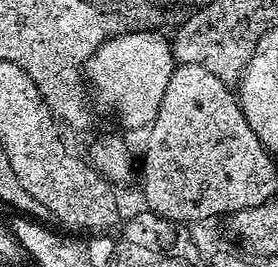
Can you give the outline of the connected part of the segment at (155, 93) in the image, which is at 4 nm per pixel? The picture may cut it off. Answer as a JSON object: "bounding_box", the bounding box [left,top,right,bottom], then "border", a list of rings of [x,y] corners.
{"bounding_box":[84,29,175,131],"border":[[[139,29],[116,35],[107,43],[101,43],[86,62],[84,75],[89,90],[98,94],[99,101],[108,110],[114,111],[115,117],[128,130],[138,131],[141,127],[142,130],[149,128],[154,122],[175,66],[171,44],[153,35],[150,29]]]}

